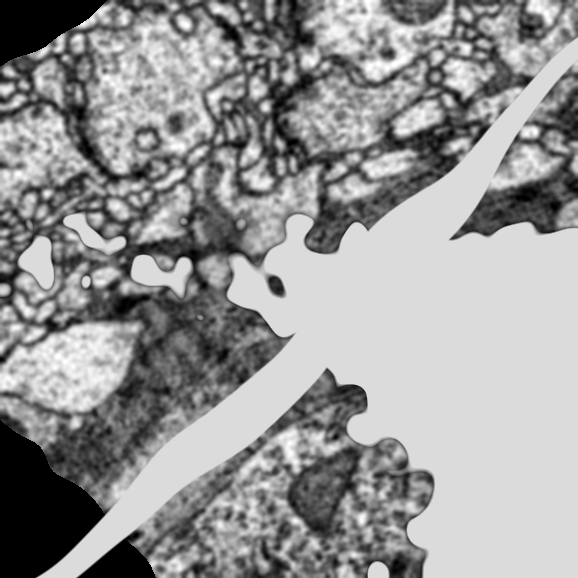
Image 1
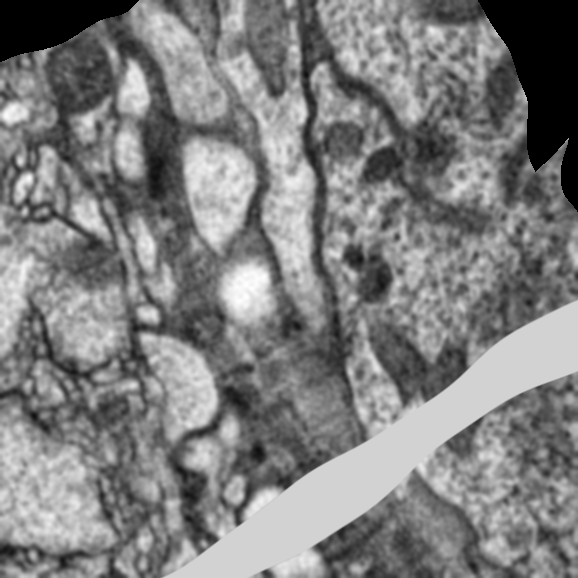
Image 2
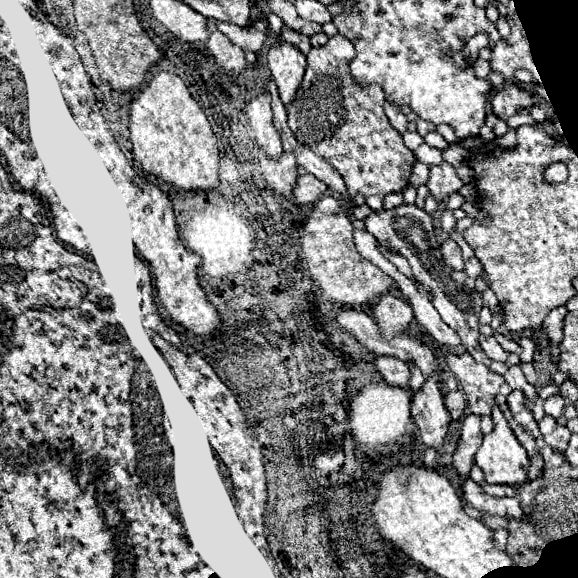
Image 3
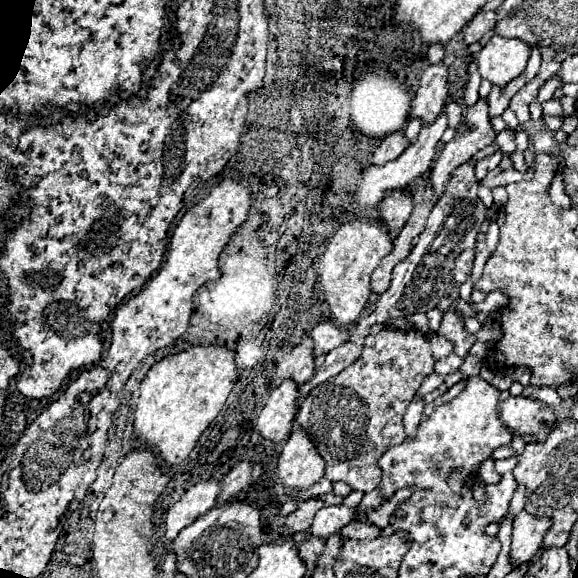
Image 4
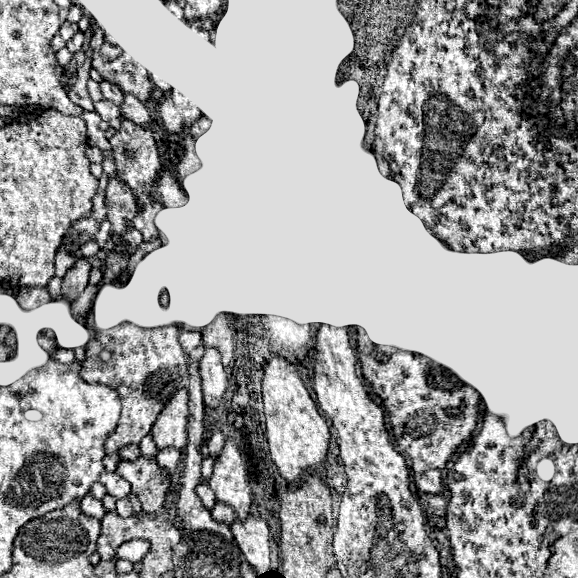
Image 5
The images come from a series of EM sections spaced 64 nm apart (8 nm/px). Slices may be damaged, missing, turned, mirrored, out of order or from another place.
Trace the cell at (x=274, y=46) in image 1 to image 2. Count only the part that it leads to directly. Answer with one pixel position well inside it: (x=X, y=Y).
(x=9, y=381)

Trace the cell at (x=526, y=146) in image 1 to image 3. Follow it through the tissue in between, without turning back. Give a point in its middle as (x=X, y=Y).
(x=231, y=58)

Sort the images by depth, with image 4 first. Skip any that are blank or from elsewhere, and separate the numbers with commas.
4, 3, 2, 5, 1

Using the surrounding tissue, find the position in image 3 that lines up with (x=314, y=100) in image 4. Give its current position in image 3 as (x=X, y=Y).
(x=313, y=425)

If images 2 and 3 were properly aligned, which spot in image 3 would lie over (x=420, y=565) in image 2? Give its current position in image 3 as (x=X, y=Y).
(x=320, y=523)

